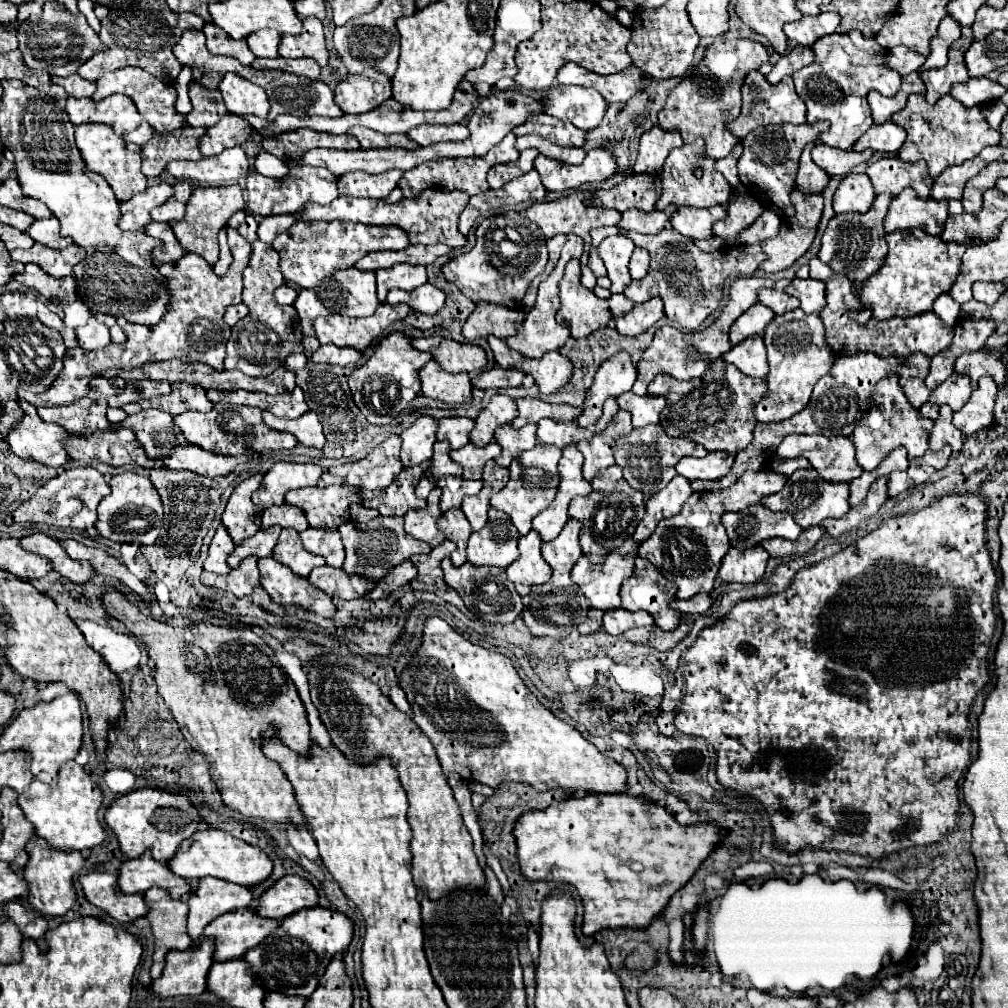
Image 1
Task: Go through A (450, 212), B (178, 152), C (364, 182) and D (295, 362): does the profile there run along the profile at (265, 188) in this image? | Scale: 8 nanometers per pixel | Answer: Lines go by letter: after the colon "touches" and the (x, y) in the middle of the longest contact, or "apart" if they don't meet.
A: touches (317, 203)
B: apart
C: touches (337, 186)
D: apart

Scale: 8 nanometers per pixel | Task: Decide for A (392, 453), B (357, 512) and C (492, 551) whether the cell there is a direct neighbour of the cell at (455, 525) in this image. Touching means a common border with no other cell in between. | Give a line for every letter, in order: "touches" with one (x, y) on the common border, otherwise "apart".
A: apart
B: apart
C: touches (466, 545)

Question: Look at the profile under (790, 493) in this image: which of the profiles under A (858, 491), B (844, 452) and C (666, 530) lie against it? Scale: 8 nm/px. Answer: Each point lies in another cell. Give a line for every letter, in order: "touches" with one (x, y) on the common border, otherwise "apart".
A: touches (848, 495)
B: touches (826, 479)
C: touches (775, 492)

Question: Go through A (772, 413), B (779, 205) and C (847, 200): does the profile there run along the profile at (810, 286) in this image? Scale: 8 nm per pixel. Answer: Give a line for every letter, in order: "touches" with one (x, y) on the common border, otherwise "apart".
A: touches (808, 312)
B: apart
C: apart

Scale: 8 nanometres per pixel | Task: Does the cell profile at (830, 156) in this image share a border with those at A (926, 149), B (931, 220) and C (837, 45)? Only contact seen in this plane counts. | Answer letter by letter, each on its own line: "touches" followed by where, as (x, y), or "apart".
A: apart
B: apart
C: touches (833, 146)

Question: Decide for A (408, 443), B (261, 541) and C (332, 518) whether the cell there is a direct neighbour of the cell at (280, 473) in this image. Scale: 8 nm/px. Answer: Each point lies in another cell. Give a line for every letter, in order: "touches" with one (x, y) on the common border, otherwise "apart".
A: apart
B: apart
C: touches (296, 489)

